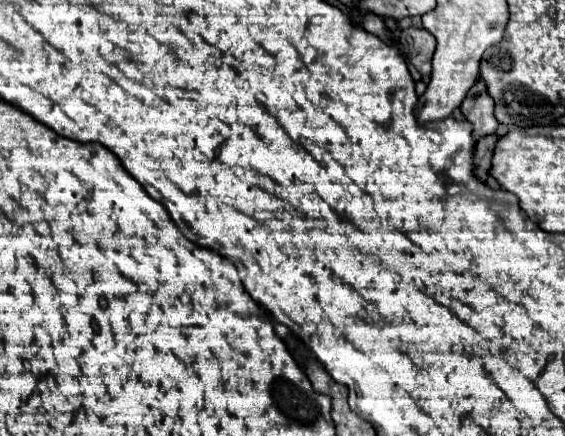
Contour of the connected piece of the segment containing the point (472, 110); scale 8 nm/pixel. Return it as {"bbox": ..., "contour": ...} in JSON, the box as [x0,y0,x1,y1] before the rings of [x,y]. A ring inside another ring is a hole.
{"bbox":[460,81,498,141],"contour":[[[482,81],[474,83],[460,111],[464,119],[472,123],[472,137],[476,141],[494,133],[498,127],[498,121],[494,121],[494,101],[490,101],[490,95],[486,93],[486,85],[482,85]]]}

